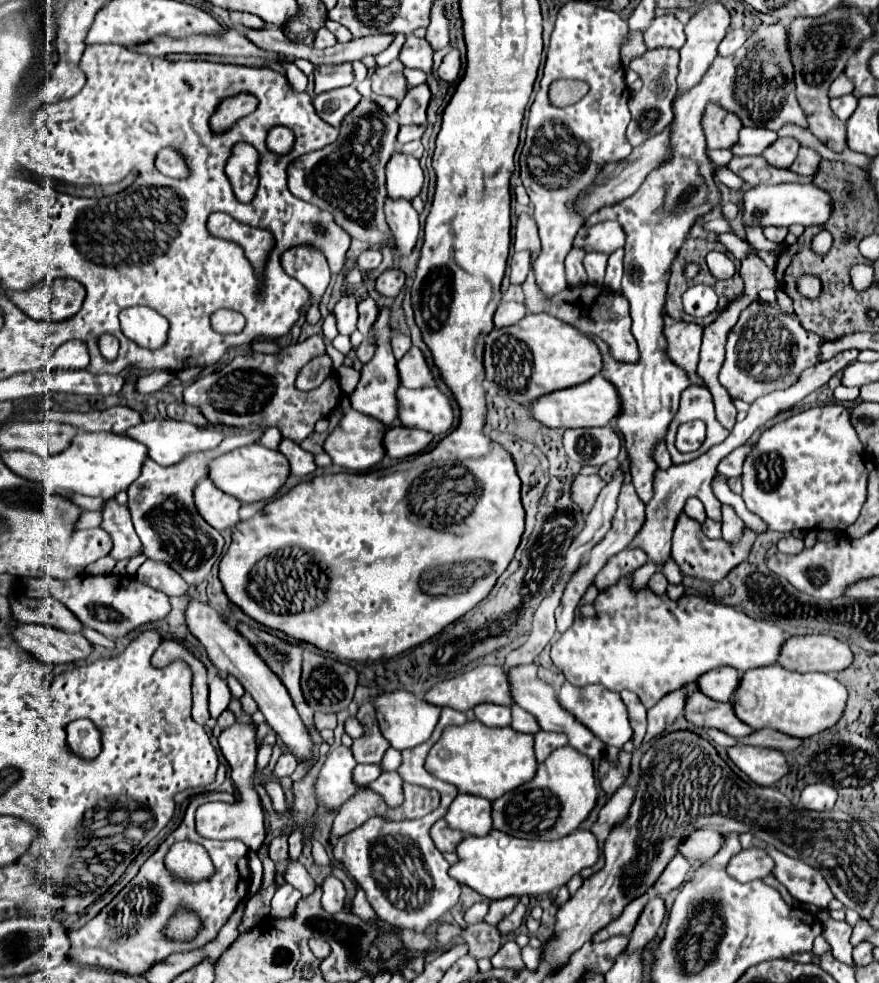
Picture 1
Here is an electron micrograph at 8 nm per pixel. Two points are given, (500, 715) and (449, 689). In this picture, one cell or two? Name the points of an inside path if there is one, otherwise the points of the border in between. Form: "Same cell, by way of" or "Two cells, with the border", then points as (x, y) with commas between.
Two cells, with the border (473, 709), (475, 708), (475, 706), (484, 703), (493, 703), (501, 706), (511, 707)

